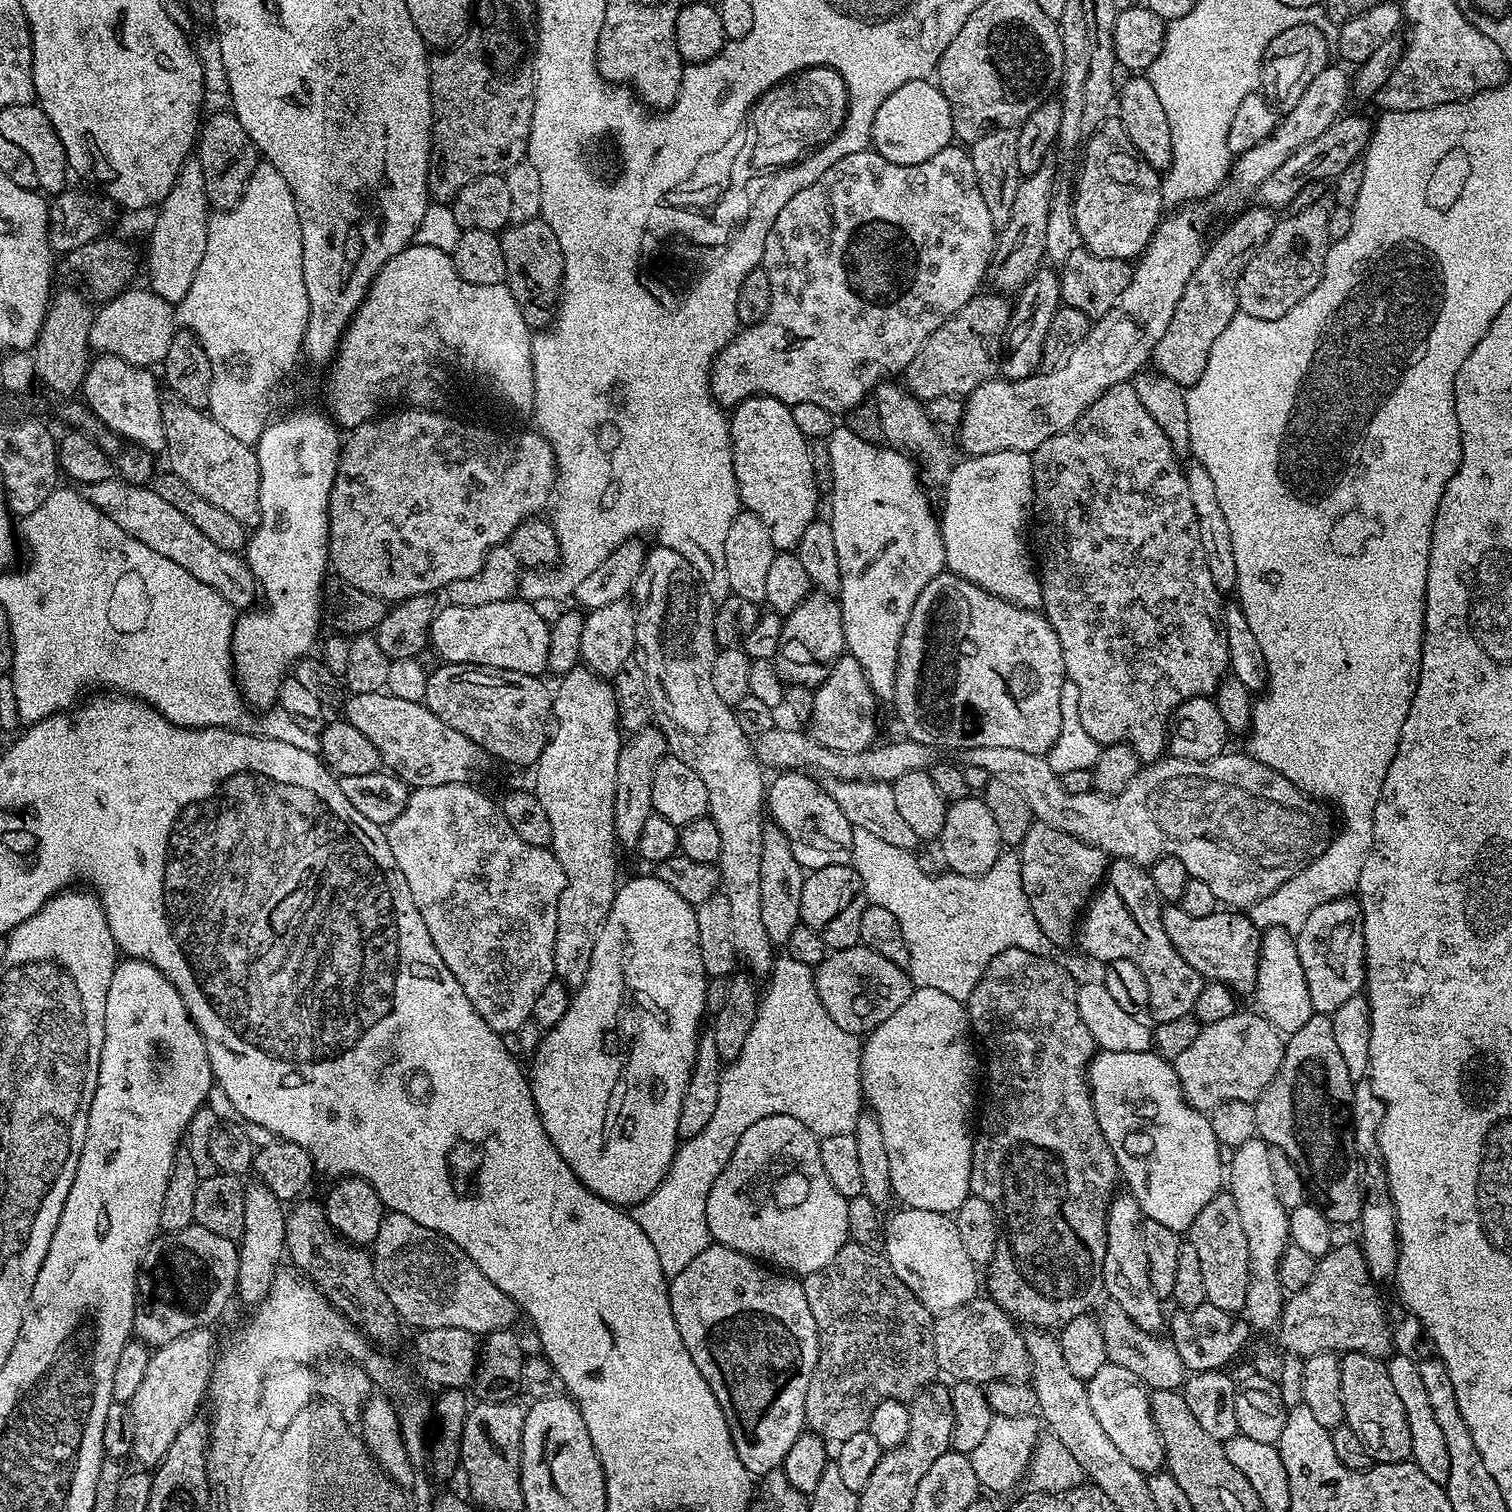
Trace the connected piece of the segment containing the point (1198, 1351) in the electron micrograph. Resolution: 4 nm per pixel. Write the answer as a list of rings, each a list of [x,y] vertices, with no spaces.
[[[1205,1302],[1202,1306],[1176,1310],[1173,1313],[1170,1316],[1170,1339],[1189,1373],[1227,1369],[1227,1364],[1248,1344],[1250,1329],[1247,1319],[1226,1310],[1218,1310],[1218,1306]]]

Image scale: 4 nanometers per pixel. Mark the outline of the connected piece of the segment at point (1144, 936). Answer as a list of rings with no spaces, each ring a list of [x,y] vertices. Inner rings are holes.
[[[1113,859],[1108,875],[1096,889],[1078,924],[1078,944],[1092,960],[1134,962],[1146,974],[1150,986],[1148,1012],[1156,1022],[1174,1022],[1174,1018],[1193,1015],[1198,994],[1206,983],[1194,966],[1174,950],[1162,926],[1162,901],[1152,881],[1152,873],[1132,860]]]

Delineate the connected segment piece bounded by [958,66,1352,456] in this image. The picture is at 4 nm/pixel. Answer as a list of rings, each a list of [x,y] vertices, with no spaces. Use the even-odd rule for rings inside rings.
[[[1335,66],[1324,68],[1322,74],[1318,74],[1318,78],[1310,82],[1306,94],[1302,94],[1302,98],[1298,98],[1298,102],[1285,111],[1288,112],[1285,116],[1283,113],[1275,130],[1265,140],[1258,142],[1258,146],[1235,157],[1223,186],[1217,188],[1211,197],[1203,202],[1189,202],[1177,207],[1173,216],[1165,215],[1157,226],[1156,233],[1152,235],[1148,247],[1132,268],[1132,280],[1126,290],[1122,290],[1122,298],[1118,298],[1116,305],[1093,323],[1086,338],[1082,338],[1082,342],[1078,342],[1078,346],[1070,350],[1066,362],[1062,362],[1054,370],[1037,371],[1035,376],[1027,376],[1021,380],[993,378],[982,382],[973,392],[969,392],[964,400],[964,417],[960,423],[958,437],[958,444],[965,448],[965,453],[968,456],[981,456],[998,454],[1002,450],[1014,450],[1031,454],[1038,446],[1042,446],[1042,442],[1046,442],[1046,438],[1054,438],[1058,433],[1065,432],[1095,400],[1102,398],[1102,394],[1110,390],[1110,386],[1129,383],[1136,373],[1151,361],[1152,351],[1158,346],[1158,342],[1162,342],[1162,334],[1166,334],[1166,326],[1170,326],[1170,318],[1174,318],[1174,306],[1178,306],[1182,290],[1186,290],[1186,282],[1190,282],[1190,274],[1194,274],[1194,270],[1198,270],[1198,262],[1202,262],[1206,247],[1204,224],[1211,222],[1212,215],[1219,208],[1228,208],[1235,200],[1246,199],[1251,192],[1253,195],[1262,186],[1262,182],[1266,182],[1266,178],[1270,178],[1270,174],[1274,174],[1274,170],[1278,170],[1278,166],[1282,166],[1282,162],[1290,158],[1290,154],[1302,150],[1306,142],[1314,142],[1318,134],[1326,134],[1332,123],[1345,115],[1347,108],[1344,107],[1347,106],[1348,100],[1350,101],[1351,91],[1349,73],[1346,74]]]

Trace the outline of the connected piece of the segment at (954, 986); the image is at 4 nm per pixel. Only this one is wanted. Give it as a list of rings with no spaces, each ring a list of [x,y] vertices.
[[[852,830],[852,869],[862,878],[864,893],[869,901],[886,906],[886,910],[898,918],[902,938],[906,938],[906,946],[912,955],[906,971],[915,987],[942,990],[942,994],[950,994],[950,998],[964,1002],[972,987],[984,976],[993,956],[1002,954],[1002,950],[1021,948],[1039,956],[1053,951],[1053,944],[1046,934],[1042,934],[1038,918],[1034,918],[1034,910],[1030,910],[1026,890],[1022,890],[1020,857],[1015,851],[1001,851],[994,866],[990,866],[990,870],[981,876],[931,876],[920,869],[919,862],[912,855],[909,849],[890,846],[890,842],[882,842],[882,838],[874,838],[874,834],[866,830]]]

